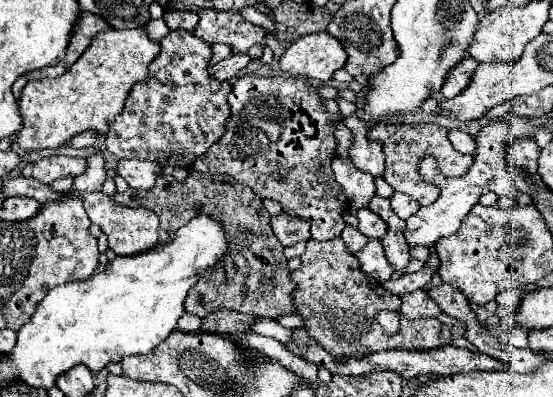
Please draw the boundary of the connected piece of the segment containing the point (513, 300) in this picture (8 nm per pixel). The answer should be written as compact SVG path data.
M519 286L519 288L513 288L513 290L505 290L505 292L501 292L501 294L495 298L495 302L497 302L497 304L503 304L503 306L509 306L511 310L515 310L515 304L519 304L521 294L523 294L523 288L521 288L521 286Z

